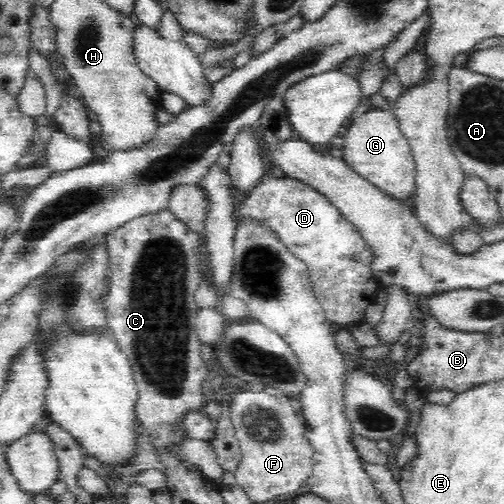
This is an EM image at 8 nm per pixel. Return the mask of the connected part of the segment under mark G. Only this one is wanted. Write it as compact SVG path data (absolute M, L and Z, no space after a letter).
M395 107L390 109L370 108L349 121L343 130L344 162L362 178L374 184L391 198L407 202L415 193L415 161L407 138L399 130Z

